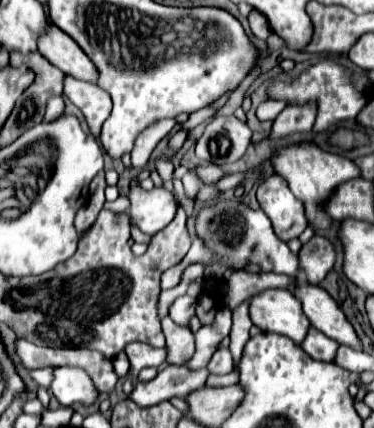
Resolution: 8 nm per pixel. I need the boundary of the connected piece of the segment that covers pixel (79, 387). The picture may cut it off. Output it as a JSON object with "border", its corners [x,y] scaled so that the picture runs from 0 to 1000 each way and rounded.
{"border":[[[206,855],[147,860],[147,883],[131,911],[147,921],[163,949],[222,944],[233,953],[249,949],[270,925],[238,874]]]}

